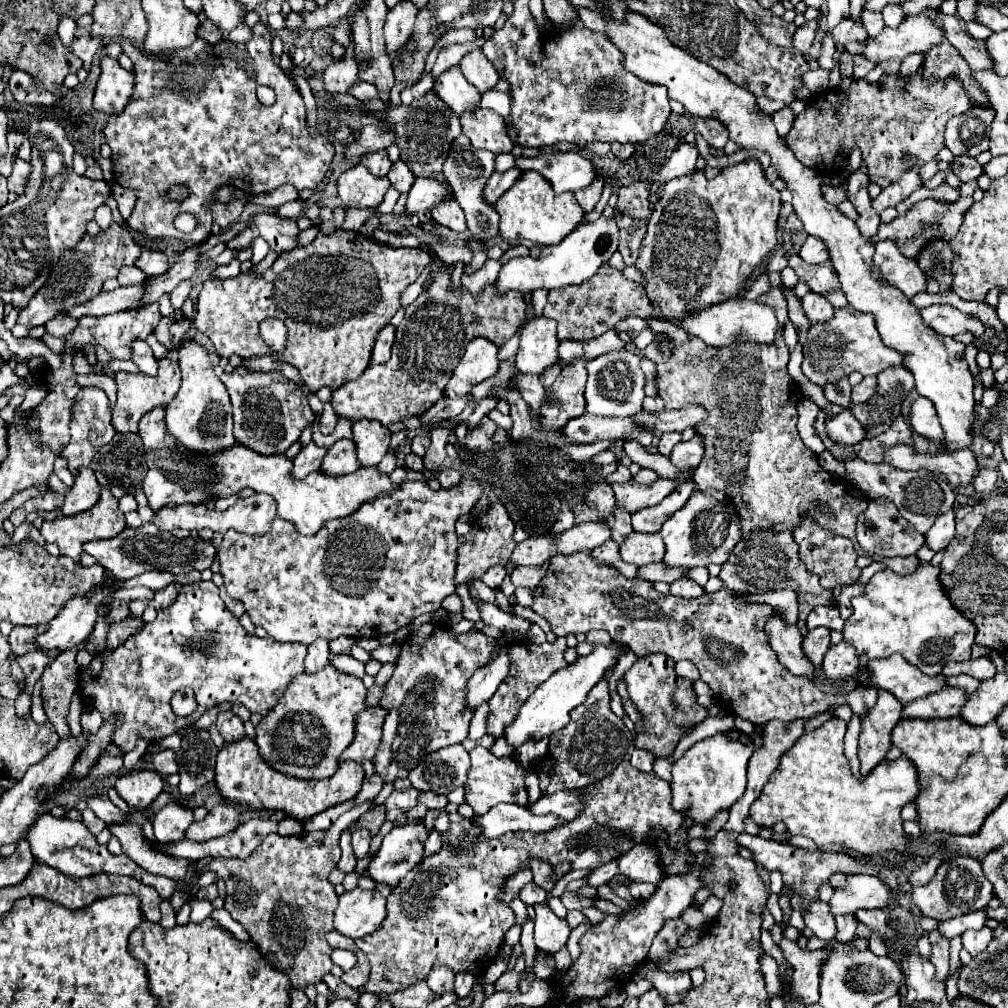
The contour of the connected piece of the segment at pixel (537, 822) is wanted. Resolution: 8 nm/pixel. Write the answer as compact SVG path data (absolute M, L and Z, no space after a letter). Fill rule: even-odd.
M500 803L494 809L490 809L486 815L476 817L476 823L482 827L482 835L492 839L492 837L502 837L506 833L546 833L554 827L566 825L564 819L558 819L556 815L534 815L526 807L510 805L510 803Z

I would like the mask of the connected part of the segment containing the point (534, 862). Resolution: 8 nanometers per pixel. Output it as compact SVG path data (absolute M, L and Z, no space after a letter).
M538 858L530 859L529 867L533 874L533 881L547 892L552 890L559 880L552 877L552 867Z

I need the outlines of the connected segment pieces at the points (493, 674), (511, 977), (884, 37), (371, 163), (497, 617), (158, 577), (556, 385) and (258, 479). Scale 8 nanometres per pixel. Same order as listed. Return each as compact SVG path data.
M502 643L498 655L484 667L480 667L472 679L468 681L468 693L466 701L472 709L486 703L498 689L498 685L508 677L510 671L510 657L508 657L508 645Z
M508 969L508 971L504 971L504 973L500 975L500 979L494 983L494 987L496 987L496 991L500 991L500 989L518 991L518 979L520 979L520 977L526 977L528 981L534 981L534 977L528 977L526 973L516 973L514 969Z
M918 13L908 15L896 29L882 29L878 37L868 37L860 55L874 63L882 63L894 57L904 59L910 53L930 51L930 47L942 39L944 31L928 17Z
M384 149L378 151L378 153L368 153L368 155L364 155L364 157L362 157L362 165L364 165L372 175L376 175L376 177L386 177L388 171L390 171L390 167L392 167L392 163L388 161L388 155L386 155Z
M484 603L482 609L480 609L480 615L482 615L482 621L486 625L492 625L492 627L498 627L502 631L506 631L508 635L510 633L520 633L520 631L528 631L530 629L530 621L526 619L520 619L520 617L514 617L502 609L498 609L496 605L490 605L490 603Z
M148 571L144 575L138 575L134 579L128 579L124 585L126 587L136 587L136 585L144 585L148 589L152 589L156 585L156 591L166 587L168 583L176 581L176 575L170 575L170 573L162 573L162 571Z
M576 359L566 365L558 379L550 385L550 393L546 395L546 403L542 403L540 417L542 431L558 431L570 419L582 415L586 411L584 403L584 385L586 385L586 361Z
M152 409L138 421L138 435L146 447L148 475L142 491L148 497L152 511L162 509L166 503L204 503L210 497L230 497L242 487L250 487L256 493L268 493L278 503L278 517L292 521L302 535L314 535L324 521L340 519L354 513L362 503L392 491L396 485L378 467L360 467L348 475L326 475L324 471L312 471L306 479L292 477L292 461L286 455L258 455L238 441L232 449L218 451L218 455L194 455L178 447L166 431L164 409Z

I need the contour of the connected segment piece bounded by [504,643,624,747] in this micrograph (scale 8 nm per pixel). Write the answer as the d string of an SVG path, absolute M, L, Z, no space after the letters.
M594 645L592 653L578 657L572 665L552 673L530 697L528 701L520 707L516 719L506 727L506 741L514 747L520 747L522 743L530 741L530 739L542 739L542 737L550 737L554 731L560 731L562 727L566 727L566 723L570 721L570 711L578 705L584 703L586 695L590 693L590 689L604 679L604 673L608 669L612 669L620 657L620 653L624 651L624 645Z

